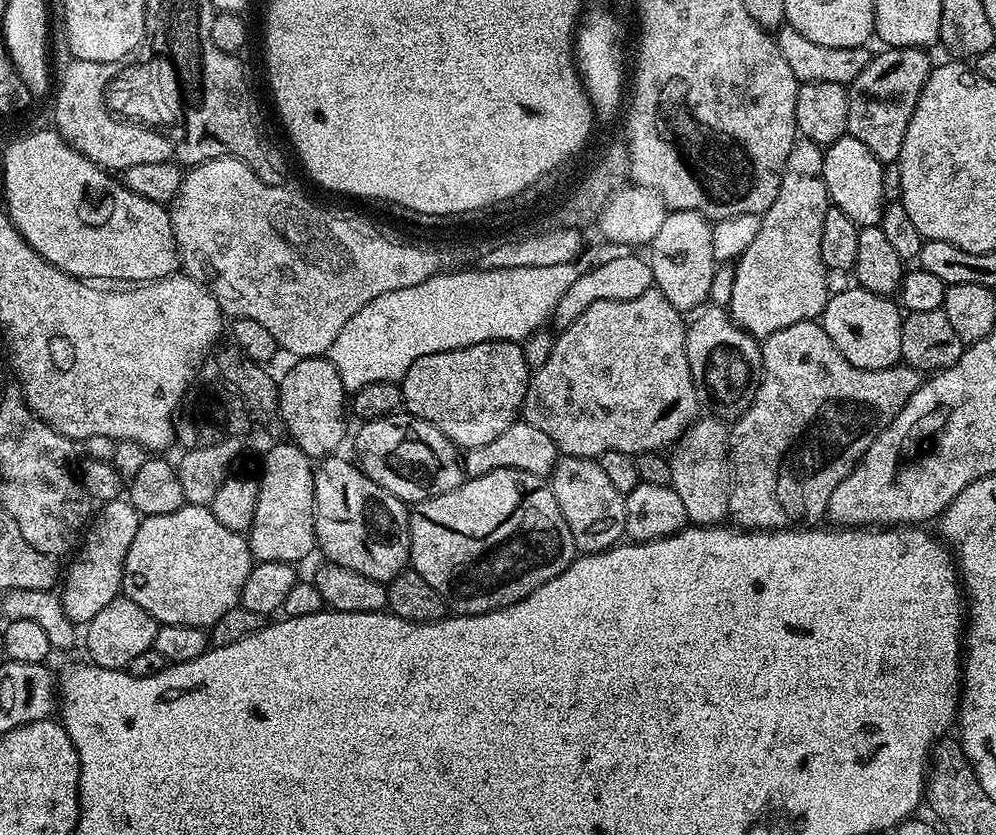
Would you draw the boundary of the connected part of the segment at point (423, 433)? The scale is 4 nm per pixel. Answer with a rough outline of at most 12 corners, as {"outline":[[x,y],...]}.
{"outline":[[365,420],[355,463],[405,502],[464,483],[461,453],[430,422]]}

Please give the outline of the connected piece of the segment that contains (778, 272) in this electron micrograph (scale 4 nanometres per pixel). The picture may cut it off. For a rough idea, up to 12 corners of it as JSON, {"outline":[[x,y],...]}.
{"outline":[[797,139],[734,264],[751,336],[823,317],[824,148]]}

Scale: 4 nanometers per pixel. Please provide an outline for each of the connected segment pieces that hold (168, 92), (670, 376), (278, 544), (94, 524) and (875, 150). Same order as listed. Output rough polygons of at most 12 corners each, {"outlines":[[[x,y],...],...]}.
{"outlines":[[[167,58],[117,71],[109,113],[159,129],[181,119],[180,77]],[[655,286],[583,305],[522,418],[566,456],[664,452],[698,419]],[[265,454],[246,539],[296,566],[318,548],[314,460]],[[126,500],[91,517],[62,576],[66,616],[87,624],[121,593],[141,522]],[[885,47],[847,85],[847,135],[899,161],[932,73],[922,48]]]}

